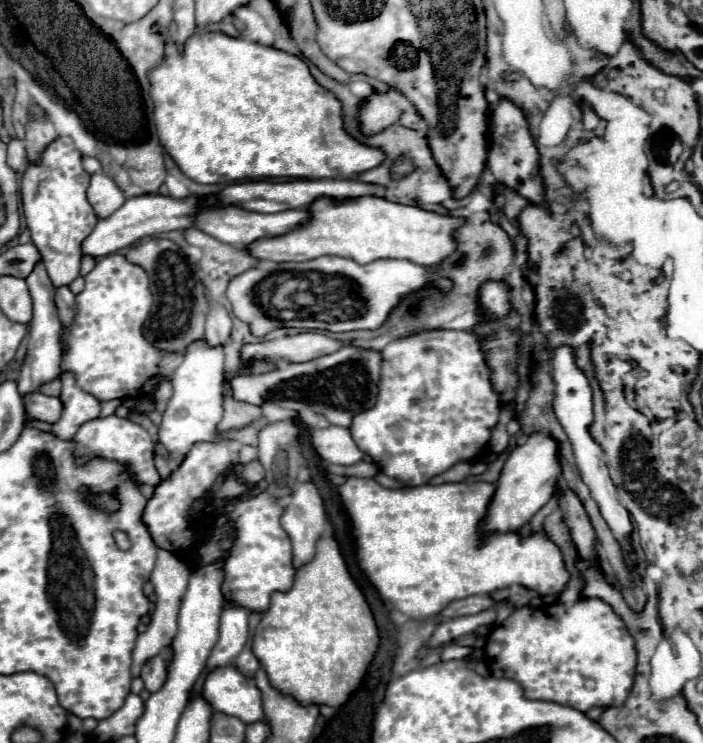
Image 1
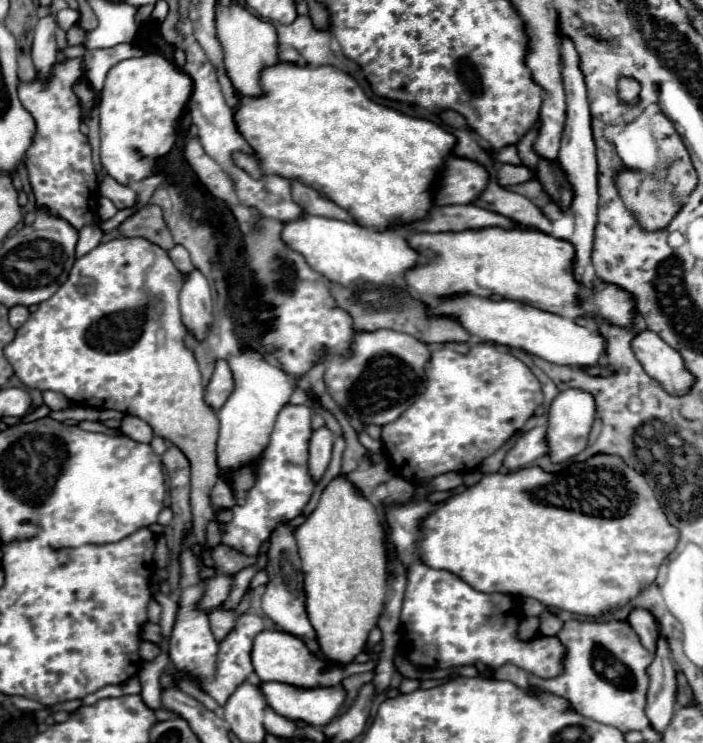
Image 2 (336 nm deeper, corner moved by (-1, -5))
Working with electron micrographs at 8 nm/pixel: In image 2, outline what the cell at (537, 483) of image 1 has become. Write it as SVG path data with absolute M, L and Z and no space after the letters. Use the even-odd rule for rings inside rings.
M566 388L554 398L548 414L548 454L552 462L566 462L568 458L580 454L586 448L594 418L596 402L590 392L584 392L580 388Z

